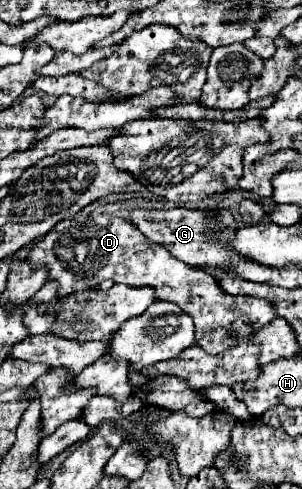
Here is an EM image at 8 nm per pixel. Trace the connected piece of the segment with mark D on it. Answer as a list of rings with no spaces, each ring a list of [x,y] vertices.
[[[92,213],[90,219],[80,219],[80,221],[78,219],[60,221],[46,237],[42,237],[32,247],[32,251],[28,253],[28,261],[34,267],[42,265],[42,267],[50,269],[50,279],[56,279],[60,283],[58,295],[76,293],[76,291],[82,291],[88,287],[96,287],[104,279],[112,279],[114,283],[126,283],[132,287],[142,287],[142,285],[152,287],[156,299],[176,301],[186,313],[192,315],[194,325],[196,325],[196,343],[202,345],[212,355],[222,353],[224,349],[236,345],[236,337],[232,341],[232,335],[228,335],[230,323],[236,317],[248,315],[254,329],[262,329],[276,317],[276,309],[272,309],[270,301],[256,299],[256,297],[244,297],[244,295],[232,297],[230,293],[224,293],[224,289],[220,289],[220,283],[208,271],[188,267],[188,265],[184,265],[184,261],[176,261],[176,257],[172,257],[172,253],[168,253],[168,249],[164,249],[164,245],[156,245],[154,241],[148,241],[148,237],[144,237],[130,221],[124,221],[120,217],[106,215],[106,213]]]

